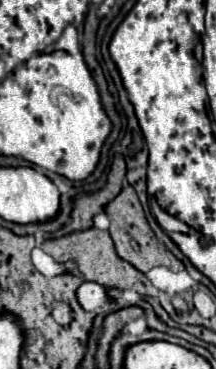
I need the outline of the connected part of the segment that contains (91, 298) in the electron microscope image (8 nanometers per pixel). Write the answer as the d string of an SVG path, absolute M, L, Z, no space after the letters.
M81 283L77 287L75 295L79 299L79 305L85 311L95 311L95 309L103 307L105 303L109 303L109 297L105 293L105 287L103 285L97 285L97 283Z

